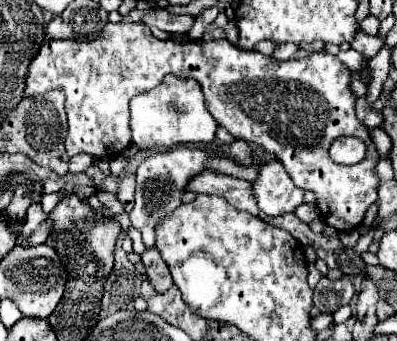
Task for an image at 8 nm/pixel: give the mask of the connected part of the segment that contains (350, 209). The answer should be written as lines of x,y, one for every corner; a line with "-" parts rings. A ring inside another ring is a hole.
120,21
120,23
108,23
108,25
102,29
102,33
98,35
98,39
94,39
92,43
80,43
80,41
48,41
48,43
44,43
42,49
38,51
38,55
34,57
32,65
30,65
30,71
28,71
28,77
26,77
26,91
24,91
24,95
30,97
30,95
46,93
46,91
50,91
50,89
54,89
54,87
62,87
62,89
66,91
66,113
68,113
68,123
70,123
68,135
66,135
66,141
64,141
68,155
74,157
74,155
78,155
78,153
88,153
88,155
92,155
92,157
110,161
110,159
118,157
118,155
132,143
132,139
130,139
130,107
128,107
130,99
132,99
134,95
138,95
138,93
144,93
144,91
154,89
154,87
162,81
162,77
168,75
168,73
172,73
172,75
176,75
176,77
192,77
192,79
196,79
196,81
202,85
202,91
204,91
204,97
206,97
206,107
208,107
210,115
218,121
218,125
222,125
222,127
224,127
228,133
232,133
236,139
244,139
244,141
248,141
248,143
256,143
258,147
262,147
262,149
266,149
268,153
272,153
278,161
282,161
284,169
288,171
288,175
292,177
292,181
296,183
296,187
300,187
300,189
304,189
304,191
312,191
312,193
316,195
318,213
322,215
322,219
324,219
326,225
330,225
330,227
336,229
338,233
348,233
348,231
356,229
356,227
364,221
364,215
366,215
368,207
370,207
370,205
376,201
376,197
378,197
378,183
380,183
380,181
378,181
378,175
376,175
376,163
380,161
380,157
378,157
378,153
376,153
376,149
374,149
374,143
372,143
372,139
370,139
368,127
356,117
356,99
358,99
358,97
356,97
356,95
352,93
352,89
350,89
352,73
350,73
348,67
342,65
342,61
340,61
336,55
330,55
330,53
312,53
312,55
308,55
308,57
304,57
304,59
274,61
272,57
266,57
266,55
262,55
262,53
242,51
240,47
236,47
236,45
232,45
232,43
228,43
228,41
222,41
222,39
214,39
214,41
204,41
204,39
200,39
200,41
190,41
190,43
186,43
186,45
180,45
180,43
174,43
172,39
158,39
144,23
122,23
122,21
-
342,135
354,135
354,137
360,137
360,139
366,143
366,149
368,149
368,151
366,151
364,161
360,161
358,165
338,165
338,163
334,163
334,161
330,159
328,149
330,149
332,141
338,139
338,137
342,137

